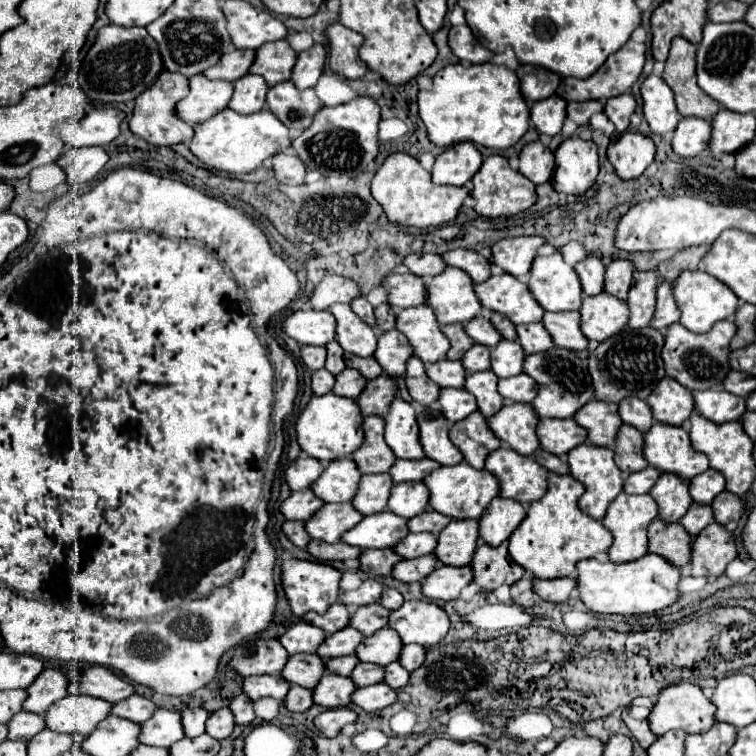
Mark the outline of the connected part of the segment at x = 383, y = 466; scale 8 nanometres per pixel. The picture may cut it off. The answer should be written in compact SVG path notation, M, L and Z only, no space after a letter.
M366 416L362 422L362 430L362 448L352 454L360 474L388 472L390 466L396 462L396 456L384 442L384 420L380 416Z

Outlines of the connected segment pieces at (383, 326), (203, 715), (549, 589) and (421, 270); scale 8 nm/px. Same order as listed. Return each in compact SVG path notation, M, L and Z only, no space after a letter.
M380 304L378 308L374 308L374 316L376 316L376 328L380 332L386 332L386 330L392 330L396 326L396 316L390 308L390 304Z
M186 708L182 712L182 728L184 728L184 736L188 738L196 738L200 734L204 734L204 724L208 720L208 712L204 708Z
M554 578L554 580L534 580L534 592L548 602L566 602L570 592L576 588L574 578Z
M408 254L402 264L420 278L434 278L446 268L438 254Z

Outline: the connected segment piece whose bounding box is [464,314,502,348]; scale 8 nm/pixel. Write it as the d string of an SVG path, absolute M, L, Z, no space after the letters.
M480 314L478 318L466 322L466 324L464 324L464 332L466 332L476 344L484 344L484 346L488 346L488 348L492 348L494 344L498 344L498 342L502 340L502 336L494 330L494 326L490 324L490 320L488 320L484 314Z

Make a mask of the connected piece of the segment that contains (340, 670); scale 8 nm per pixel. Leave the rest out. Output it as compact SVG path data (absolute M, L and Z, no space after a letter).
M350 654L350 656L338 656L334 660L326 660L326 670L332 672L332 674L350 676L350 672L354 670L356 664L358 664L358 658L354 654Z

